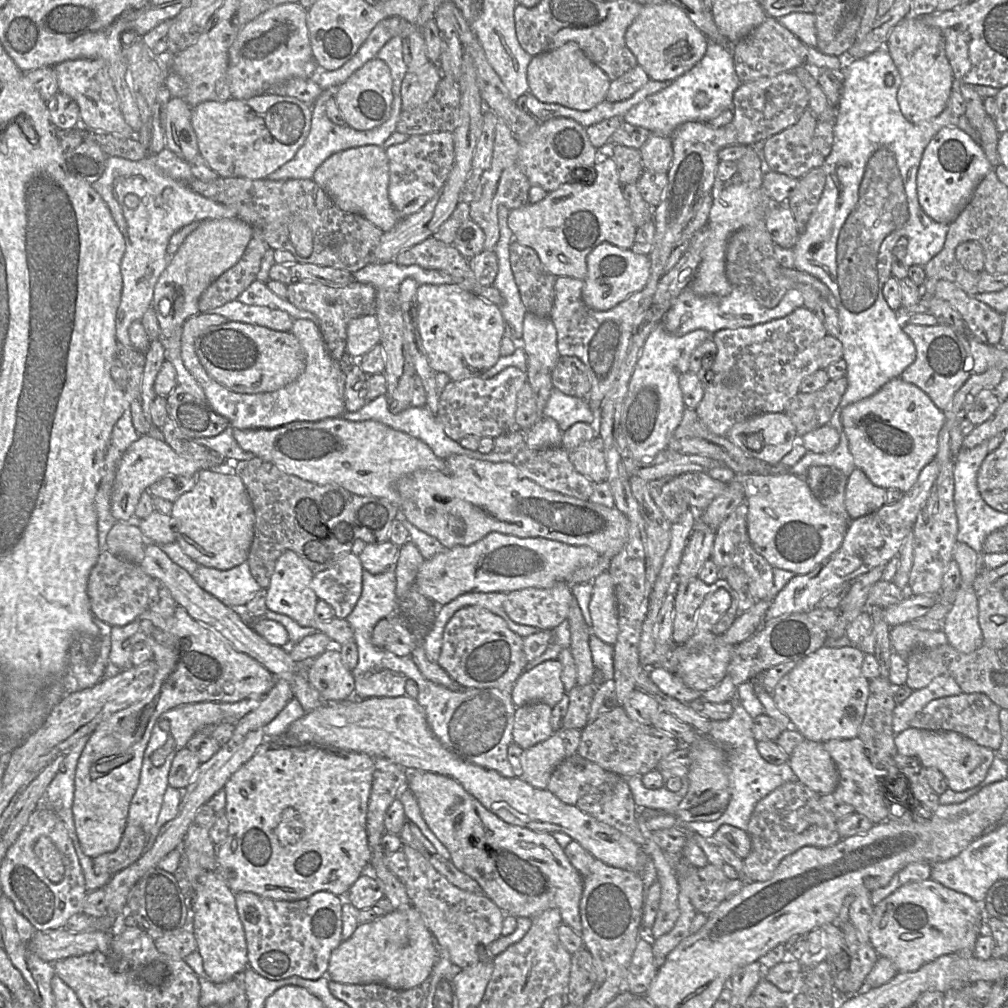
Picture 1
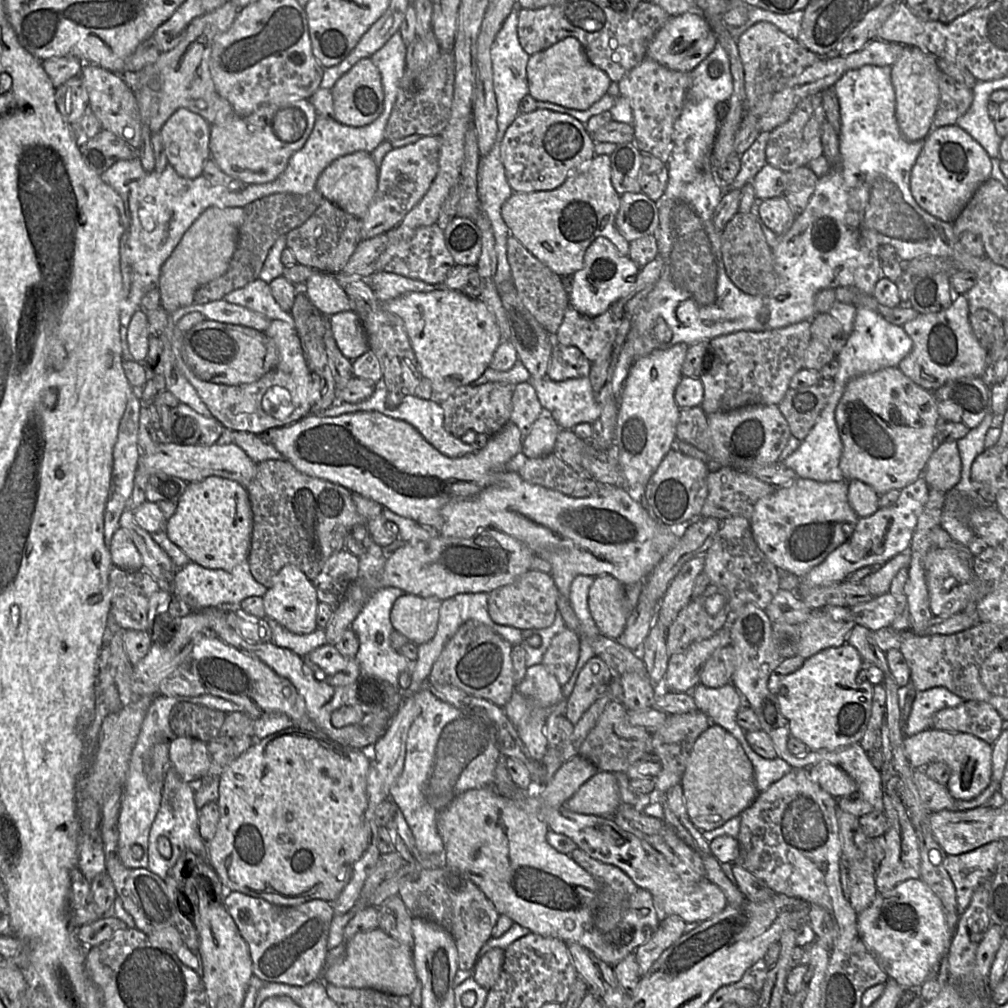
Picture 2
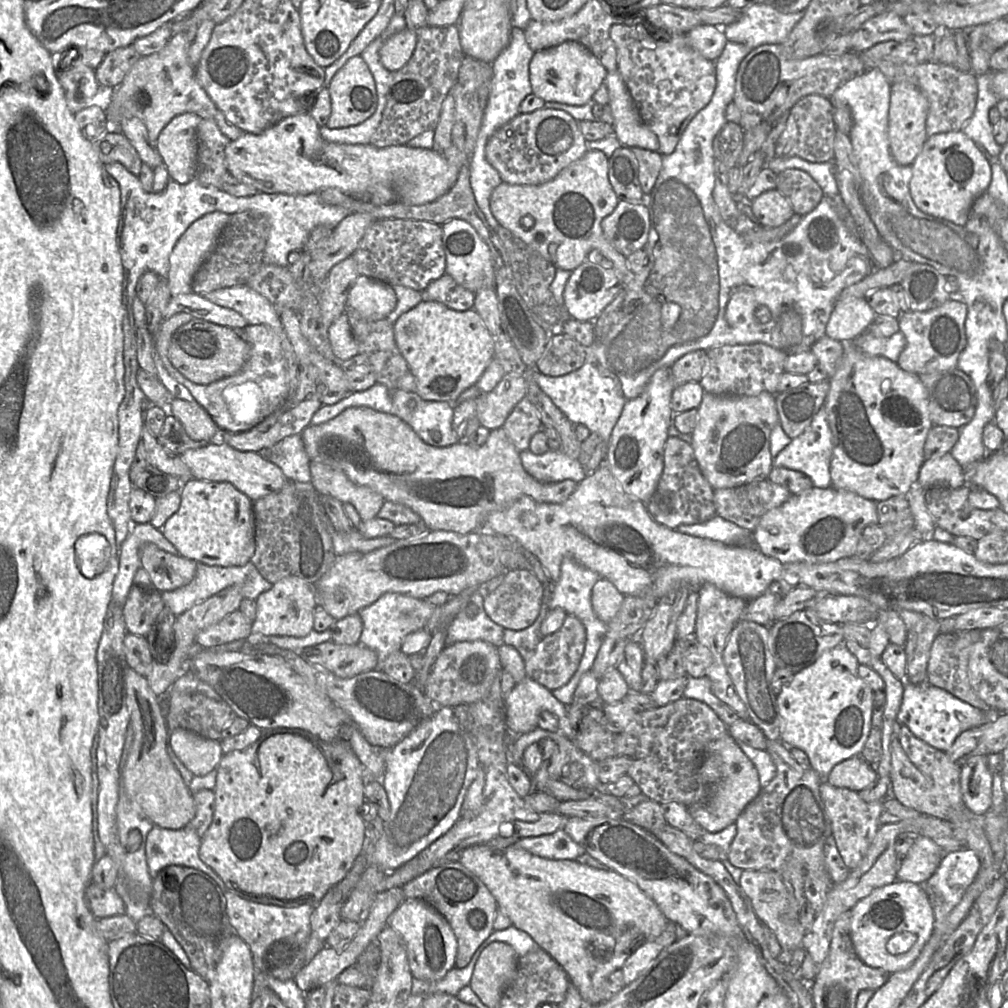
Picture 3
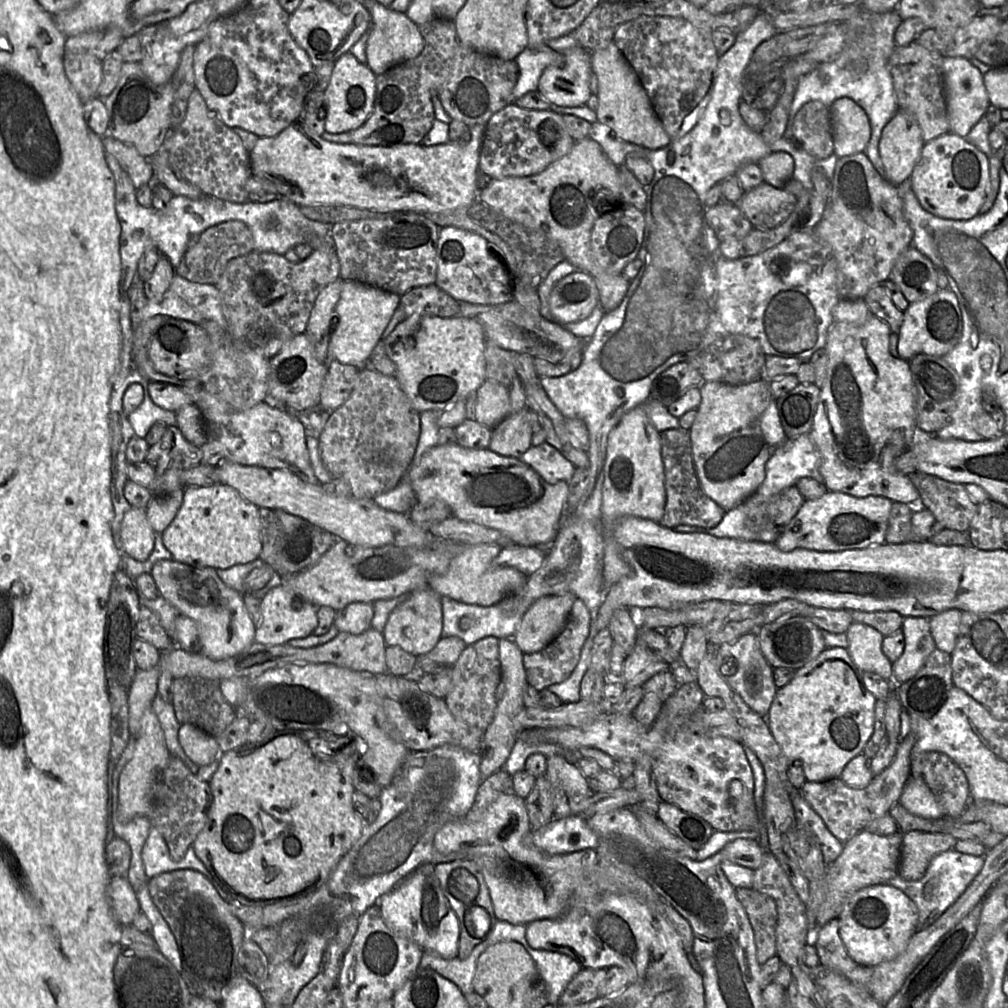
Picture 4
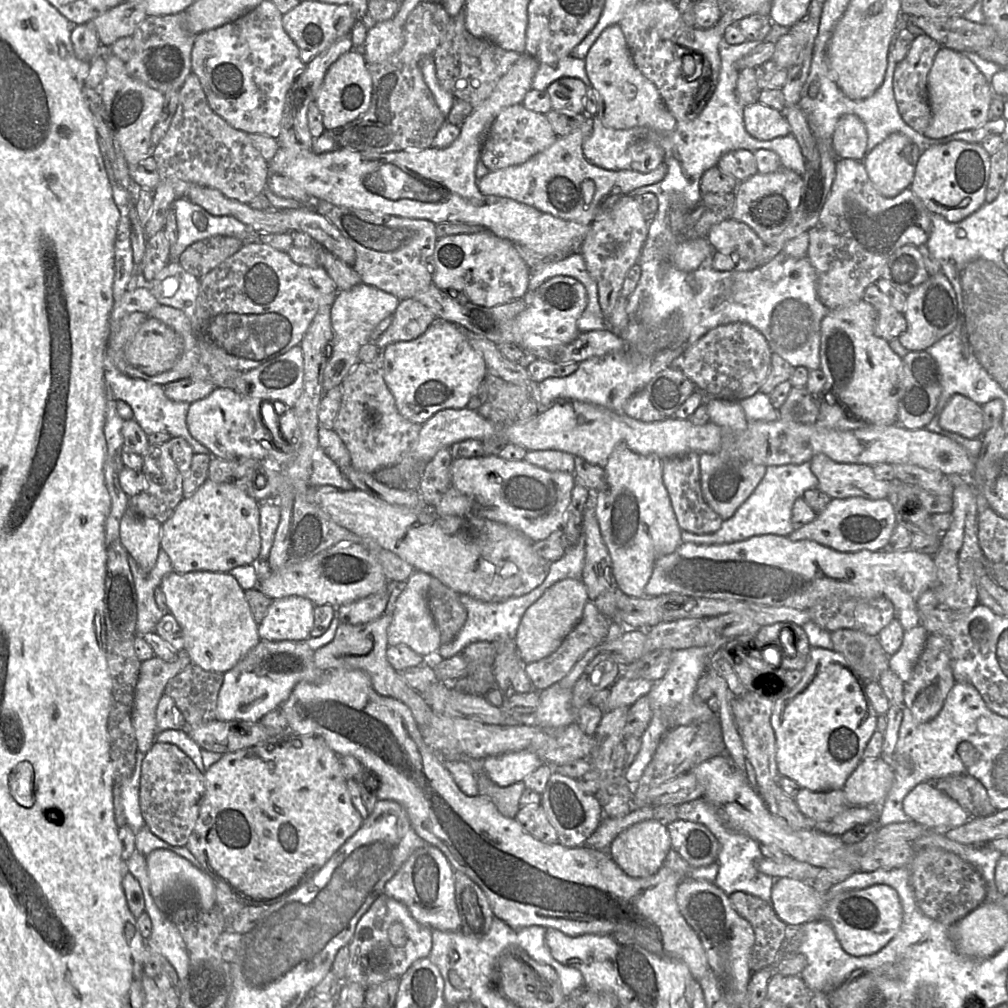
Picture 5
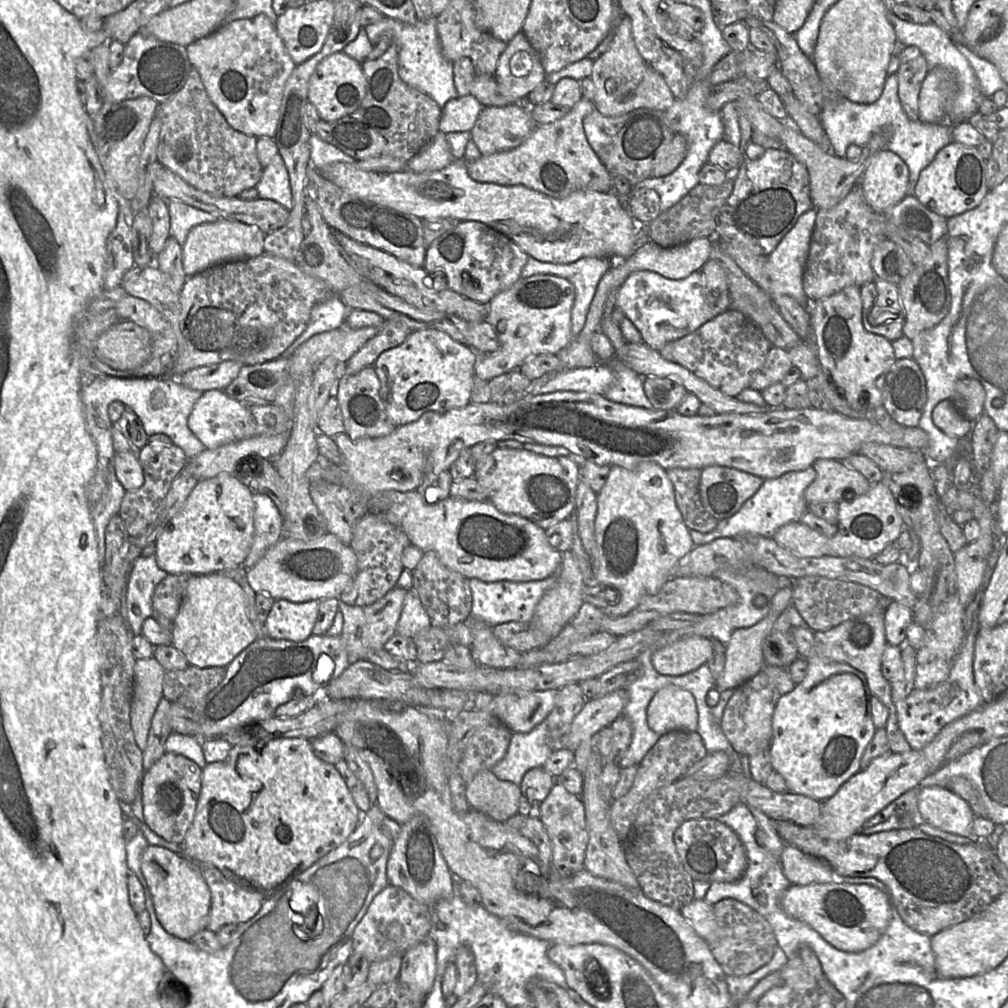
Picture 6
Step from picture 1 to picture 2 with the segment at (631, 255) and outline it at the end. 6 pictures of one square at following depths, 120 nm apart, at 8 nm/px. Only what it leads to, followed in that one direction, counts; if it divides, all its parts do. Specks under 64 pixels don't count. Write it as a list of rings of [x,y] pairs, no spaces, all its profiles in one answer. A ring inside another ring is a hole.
[[[599,237],[586,249],[583,267],[569,278],[569,304],[585,316],[599,316],[631,291],[639,270],[640,267],[627,255],[619,254],[607,238]]]

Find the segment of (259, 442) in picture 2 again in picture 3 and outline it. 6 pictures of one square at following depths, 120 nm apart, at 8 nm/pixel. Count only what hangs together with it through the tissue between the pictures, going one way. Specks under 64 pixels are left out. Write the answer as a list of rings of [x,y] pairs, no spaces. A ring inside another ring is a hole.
[[[301,433],[286,437],[274,446],[258,453],[277,465],[287,480],[311,482],[310,459],[305,451]]]

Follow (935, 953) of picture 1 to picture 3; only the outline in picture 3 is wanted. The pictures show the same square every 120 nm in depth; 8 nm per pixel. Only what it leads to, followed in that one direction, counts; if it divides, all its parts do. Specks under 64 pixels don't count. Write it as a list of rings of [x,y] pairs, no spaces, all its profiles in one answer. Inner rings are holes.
[[[895,881],[875,889],[851,909],[850,934],[858,957],[889,974],[910,967],[935,929],[931,899],[920,884]]]

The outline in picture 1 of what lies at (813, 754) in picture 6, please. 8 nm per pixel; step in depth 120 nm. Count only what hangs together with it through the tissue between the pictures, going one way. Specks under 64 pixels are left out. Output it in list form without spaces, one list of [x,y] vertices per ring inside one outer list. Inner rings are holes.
[[[823,646],[780,680],[773,699],[805,739],[824,743],[858,736],[869,697],[869,680],[862,674],[864,657],[857,647]]]

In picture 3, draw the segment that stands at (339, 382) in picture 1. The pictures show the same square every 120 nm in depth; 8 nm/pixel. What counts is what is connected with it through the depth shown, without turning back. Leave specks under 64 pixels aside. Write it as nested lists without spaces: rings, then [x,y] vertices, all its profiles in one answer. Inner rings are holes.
[[[186,312],[177,313],[171,318],[165,320],[161,324],[157,334],[153,335],[153,355],[154,353],[157,353],[160,356],[163,364],[165,364],[177,377],[178,382],[189,390],[189,392],[195,398],[196,402],[208,412],[217,426],[227,428],[233,433],[240,433],[250,430],[251,428],[261,423],[268,416],[273,414],[283,404],[291,392],[291,386],[285,366],[285,352],[283,351],[282,343],[278,335],[270,326],[263,324],[247,325],[242,330],[236,330],[239,336],[250,345],[250,354],[243,368],[230,377],[215,381],[208,385],[199,385],[184,377],[172,365],[168,356],[169,345],[174,332],[179,327],[187,324],[192,320],[193,316]]]

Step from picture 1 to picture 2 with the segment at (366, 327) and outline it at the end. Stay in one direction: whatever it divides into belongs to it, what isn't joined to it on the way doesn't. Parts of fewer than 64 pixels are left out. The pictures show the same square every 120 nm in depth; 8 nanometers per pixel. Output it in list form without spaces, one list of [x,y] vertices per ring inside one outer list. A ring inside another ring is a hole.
[[[356,312],[335,313],[329,319],[337,346],[345,357],[353,361],[369,349],[365,330]]]

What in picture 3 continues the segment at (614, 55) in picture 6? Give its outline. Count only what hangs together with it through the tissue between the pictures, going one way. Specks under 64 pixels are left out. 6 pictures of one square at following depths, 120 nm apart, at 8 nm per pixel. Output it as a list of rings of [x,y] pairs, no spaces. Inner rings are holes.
[[[608,72],[604,84],[608,90],[614,134],[619,142],[629,148],[640,147],[658,151],[658,138],[641,120],[637,106],[620,73]]]

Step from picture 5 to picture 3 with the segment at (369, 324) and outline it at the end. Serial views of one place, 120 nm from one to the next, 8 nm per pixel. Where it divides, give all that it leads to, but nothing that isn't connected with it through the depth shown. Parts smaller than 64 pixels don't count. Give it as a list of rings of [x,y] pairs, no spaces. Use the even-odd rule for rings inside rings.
[[[359,276],[347,298],[347,306],[362,317],[378,320],[387,318],[397,305],[392,286],[367,276]]]

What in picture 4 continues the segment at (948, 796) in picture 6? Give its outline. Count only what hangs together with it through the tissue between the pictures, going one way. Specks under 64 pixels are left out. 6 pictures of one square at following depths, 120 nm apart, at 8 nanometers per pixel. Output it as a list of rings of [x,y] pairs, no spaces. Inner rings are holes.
[[[910,777],[898,801],[907,811],[916,816],[937,819],[945,816],[936,797],[921,779]]]

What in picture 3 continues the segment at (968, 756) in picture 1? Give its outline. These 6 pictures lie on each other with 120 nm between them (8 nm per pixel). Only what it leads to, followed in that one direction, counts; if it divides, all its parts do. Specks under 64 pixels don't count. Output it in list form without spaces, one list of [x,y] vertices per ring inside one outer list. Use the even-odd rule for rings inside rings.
[[[973,755],[961,762],[960,787],[966,807],[976,815],[984,815],[992,801],[992,773],[988,767],[989,755]]]

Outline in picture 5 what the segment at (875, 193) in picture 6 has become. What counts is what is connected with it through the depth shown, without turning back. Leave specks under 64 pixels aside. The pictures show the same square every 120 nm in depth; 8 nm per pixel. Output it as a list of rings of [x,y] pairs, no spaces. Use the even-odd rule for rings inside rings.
[[[892,133],[862,161],[877,191],[885,197],[895,197],[910,188],[921,154],[910,138]]]

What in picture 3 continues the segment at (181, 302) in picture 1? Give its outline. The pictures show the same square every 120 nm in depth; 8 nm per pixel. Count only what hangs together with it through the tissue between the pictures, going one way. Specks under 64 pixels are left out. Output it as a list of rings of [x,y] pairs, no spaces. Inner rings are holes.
[[[222,211],[205,214],[194,221],[179,238],[170,255],[170,269],[166,277],[172,296],[192,292],[195,273],[212,253],[218,237],[230,217],[230,214]]]

